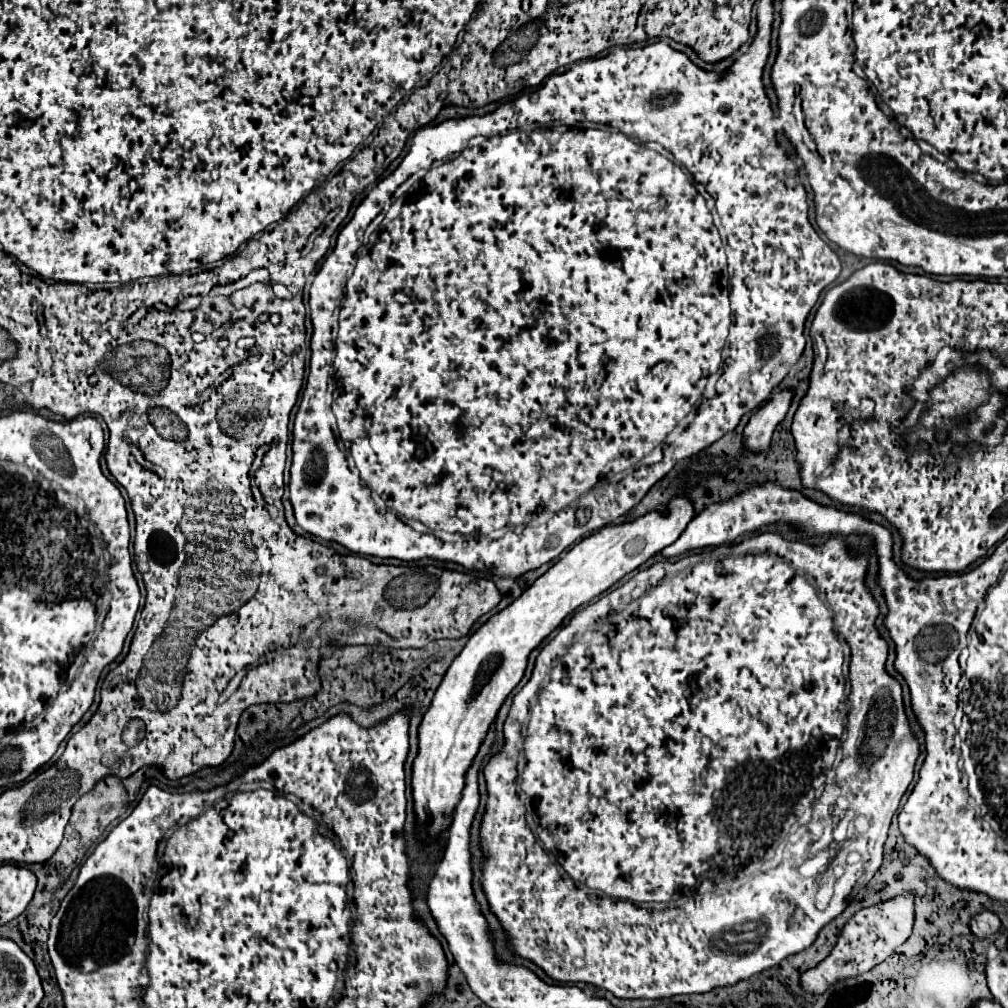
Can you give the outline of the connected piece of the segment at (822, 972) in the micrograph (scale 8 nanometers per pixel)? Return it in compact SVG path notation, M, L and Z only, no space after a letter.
M909 893L899 895L891 901L879 903L875 907L861 909L847 921L847 925L843 927L839 941L833 947L833 951L829 953L829 957L825 957L817 967L813 967L801 975L801 979L799 979L801 987L807 993L823 995L829 987L837 985L839 981L867 973L869 969L879 965L883 959L887 959L887 955L891 955L895 951L895 947L899 947L909 937L911 925L913 925L913 897Z

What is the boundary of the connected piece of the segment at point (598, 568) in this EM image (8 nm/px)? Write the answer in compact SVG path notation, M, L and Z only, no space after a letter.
M675 497L665 513L651 511L631 523L601 529L577 543L561 561L525 589L519 599L493 615L469 637L467 645L445 673L419 727L421 749L413 761L411 777L419 833L421 829L427 829L429 835L435 837L451 825L453 809L463 791L463 773L467 771L467 765L471 765L479 741L483 741L483 733L487 733L505 697L521 681L529 653L557 629L569 613L577 611L663 547L671 545L693 515L691 503Z

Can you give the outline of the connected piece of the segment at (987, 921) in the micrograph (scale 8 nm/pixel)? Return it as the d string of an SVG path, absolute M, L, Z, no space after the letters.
M983 911L971 919L971 931L973 931L973 935L977 935L981 939L995 935L999 931L999 927L1001 927L1001 921L991 911Z

